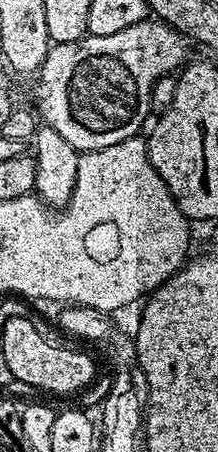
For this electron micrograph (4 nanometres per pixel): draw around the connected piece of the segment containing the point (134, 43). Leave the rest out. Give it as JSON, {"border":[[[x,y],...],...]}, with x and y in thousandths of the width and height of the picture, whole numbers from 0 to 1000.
{"border":[[[679,38],[661,46],[642,46],[642,55],[587,55],[587,64],[550,64],[550,73],[514,73],[495,82],[440,82],[399,73],[349,91],[243,97],[229,115],[202,126],[202,144],[165,162],[174,186],[156,192],[156,219],[174,226],[174,237],[165,235],[170,252],[206,279],[257,285],[257,294],[275,294],[275,303],[294,303],[294,312],[312,312],[312,321],[330,321],[367,338],[436,334],[440,330],[495,330],[495,321],[532,321],[573,308],[610,308],[647,292],[633,288],[647,285],[670,254],[693,252],[688,199],[697,188],[752,166],[798,166],[858,137],[853,102],[862,102],[858,88],[821,69],[789,66],[775,55],[706,38]]]}

